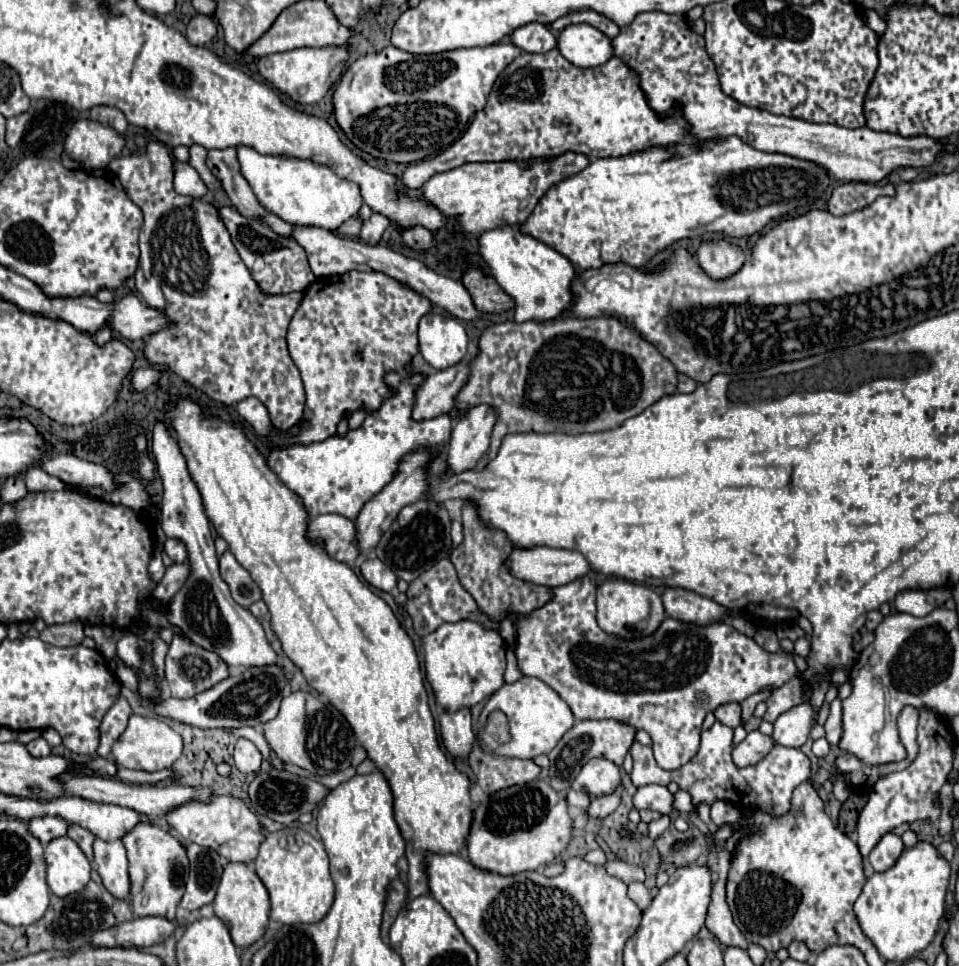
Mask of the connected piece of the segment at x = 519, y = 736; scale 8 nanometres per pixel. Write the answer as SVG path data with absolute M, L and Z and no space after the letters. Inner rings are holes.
M523 676L513 684L503 684L487 700L481 714L489 714L493 710L503 710L509 716L511 742L495 750L497 756L505 758L533 758L539 754L549 754L575 722L571 708L561 700L561 696L555 690L549 688L545 682L541 682L539 678L529 678L529 676Z

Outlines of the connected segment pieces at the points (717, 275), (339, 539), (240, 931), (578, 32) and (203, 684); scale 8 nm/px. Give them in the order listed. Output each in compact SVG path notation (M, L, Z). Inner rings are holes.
M711 240L701 242L701 246L697 248L697 258L699 266L711 278L721 280L735 274L743 266L745 252L727 240Z
M339 514L315 516L307 524L311 542L323 544L325 552L339 562L353 562L359 556L355 544L355 524Z
M227 864L221 876L221 884L213 902L215 914L229 928L233 944L237 948L249 948L255 944L267 930L269 924L269 894L255 870L247 864Z
M591 24L567 26L557 38L559 52L579 68L605 64L613 56L611 38Z
M175 634L173 642L169 644L167 658L165 658L165 680L169 682L169 690L171 690L173 698L191 698L199 692L211 688L219 680L225 680L227 676L229 676L227 664L223 664L223 660L215 652L207 652L201 646L191 644L189 640Z

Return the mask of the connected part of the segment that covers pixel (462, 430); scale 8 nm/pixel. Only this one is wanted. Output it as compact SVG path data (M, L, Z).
M477 404L459 418L447 448L447 464L453 472L463 472L477 466L481 456L489 450L495 420L497 412L487 404Z

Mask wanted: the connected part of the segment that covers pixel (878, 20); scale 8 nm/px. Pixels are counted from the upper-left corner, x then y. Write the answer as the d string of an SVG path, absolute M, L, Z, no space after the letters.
M869 10L867 12L867 24L869 24L869 28L877 34L877 36L881 36L881 32L885 32L885 22L883 22L883 18L877 14L877 12L873 12L873 10Z

